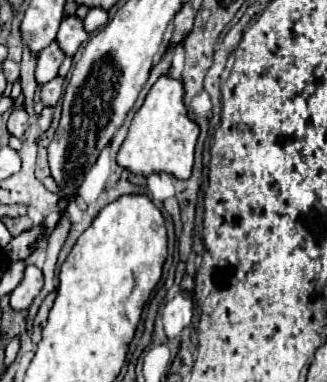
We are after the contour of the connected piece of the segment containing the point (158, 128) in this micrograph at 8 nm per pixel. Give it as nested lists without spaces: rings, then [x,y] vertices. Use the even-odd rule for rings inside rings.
[[[165,75],[151,87],[141,109],[135,113],[127,139],[117,153],[117,163],[129,173],[141,177],[151,173],[169,173],[177,179],[189,179],[197,135],[199,127],[187,117],[187,109],[183,105],[183,83]]]

